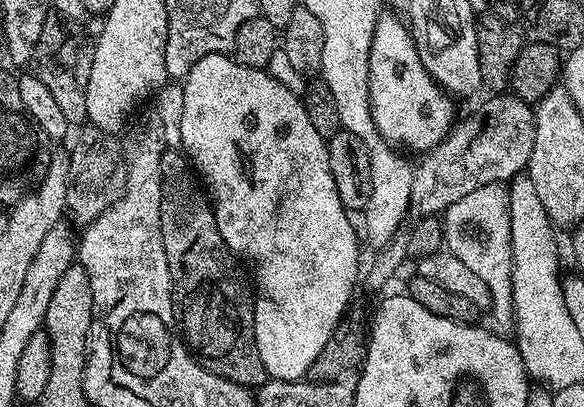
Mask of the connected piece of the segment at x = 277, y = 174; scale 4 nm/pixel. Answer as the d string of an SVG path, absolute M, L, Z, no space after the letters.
M223 53L220 55L200 57L200 61L196 61L196 65L192 65L192 69L186 75L182 83L182 88L184 89L184 121L180 121L180 137L182 138L181 150L184 152L186 158L190 160L193 170L200 176L201 182L204 184L205 190L212 200L216 225L220 229L220 237L224 237L226 248L233 251L239 260L245 261L245 259L247 259L247 261L250 262L251 269L254 270L254 279L252 275L252 283L256 288L256 294L254 295L254 336L256 337L256 345L260 353L260 361L264 361L264 369L266 370L267 376L271 379L283 379L285 383L301 380L303 376L307 374L309 367L316 357L319 356L320 351L324 349L324 345L327 345L338 323L341 322L343 316L346 315L348 308L351 306L351 304L349 304L350 298L354 295L354 282L356 282L357 279L359 282L360 279L360 267L358 271L358 235L354 232L353 225L350 224L350 219L352 219L351 212L343 207L340 201L340 193L336 193L336 181L332 181L332 165L328 165L328 149L326 148L328 141L324 137L320 137L320 133L316 133L316 128L312 126L312 121L308 121L308 113L304 109L304 105L299 96L290 92L280 81L274 80L266 69L240 65L229 54Z

